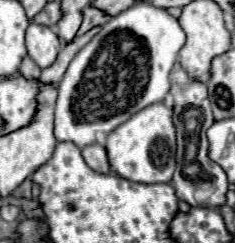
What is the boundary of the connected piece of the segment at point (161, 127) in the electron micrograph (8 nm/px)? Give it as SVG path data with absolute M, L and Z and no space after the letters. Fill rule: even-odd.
M163 101L153 103L121 123L107 137L107 155L113 171L129 181L137 183L167 183L175 171L175 125L173 125L173 107L167 107Z

